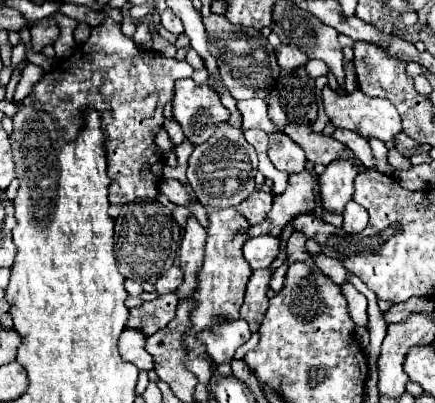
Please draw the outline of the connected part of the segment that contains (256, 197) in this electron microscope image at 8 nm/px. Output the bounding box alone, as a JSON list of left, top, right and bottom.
[238,191,272,225]

